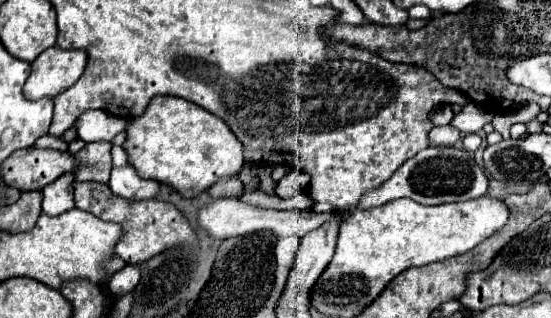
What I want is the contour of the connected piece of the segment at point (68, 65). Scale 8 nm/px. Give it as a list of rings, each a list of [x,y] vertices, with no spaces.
[[[58,46],[46,48],[34,62],[32,74],[26,80],[26,98],[56,96],[70,88],[84,72],[88,54],[84,50],[62,50]]]

